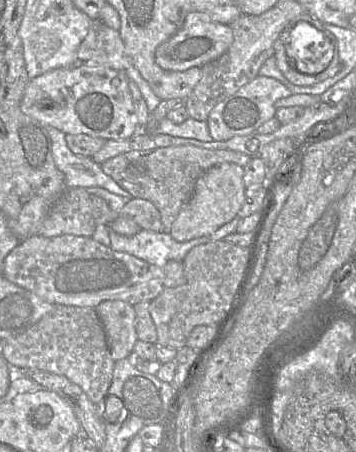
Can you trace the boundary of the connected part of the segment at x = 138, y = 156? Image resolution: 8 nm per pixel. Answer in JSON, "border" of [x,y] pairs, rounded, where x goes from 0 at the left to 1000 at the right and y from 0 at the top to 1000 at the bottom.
{"border":[[[514,321],[354,336],[292,356],[284,369],[371,438],[421,445],[449,471],[455,513],[475,515],[503,469],[537,440],[553,398],[576,378],[629,358],[685,369],[702,352],[697,343],[654,332]]]}

